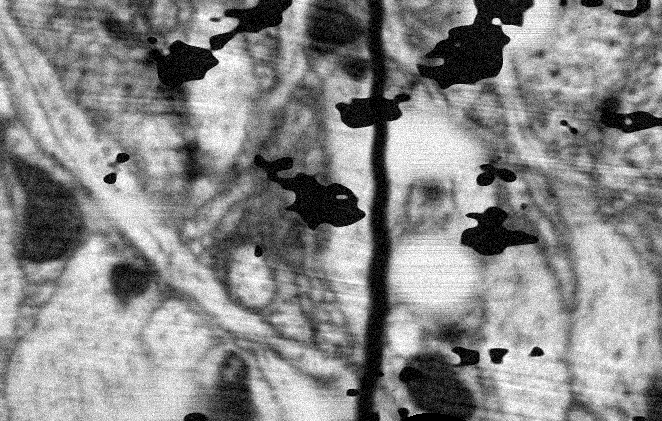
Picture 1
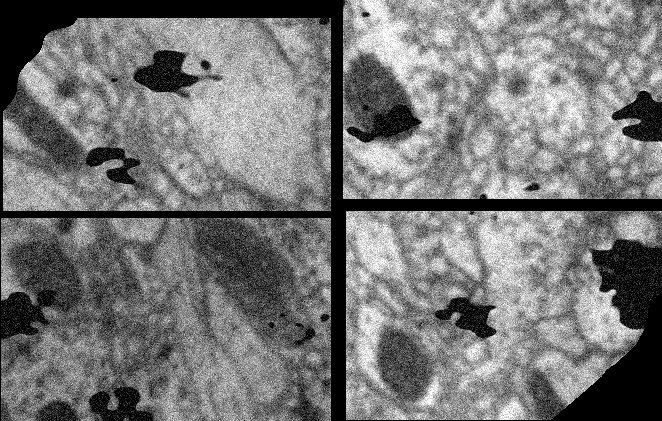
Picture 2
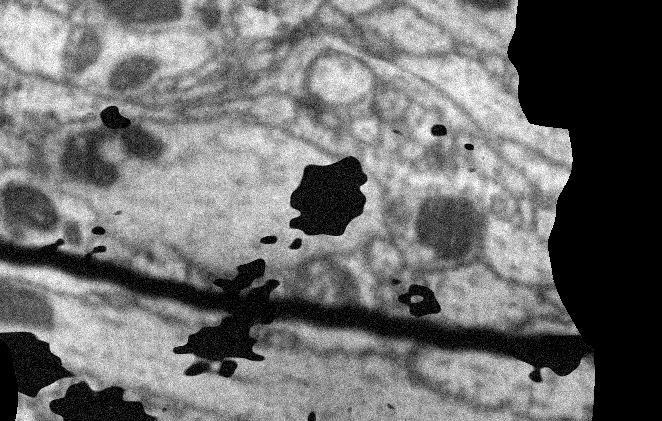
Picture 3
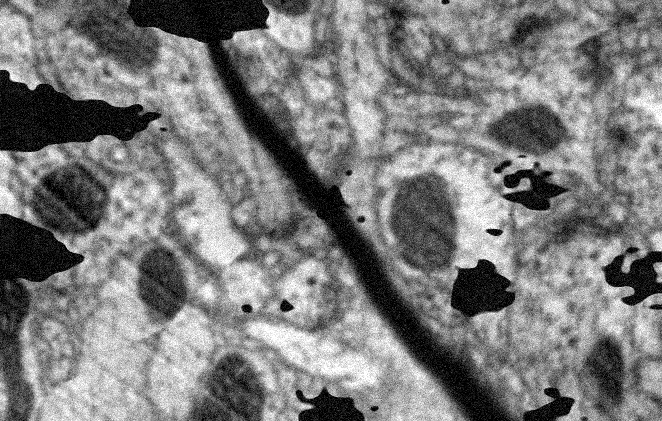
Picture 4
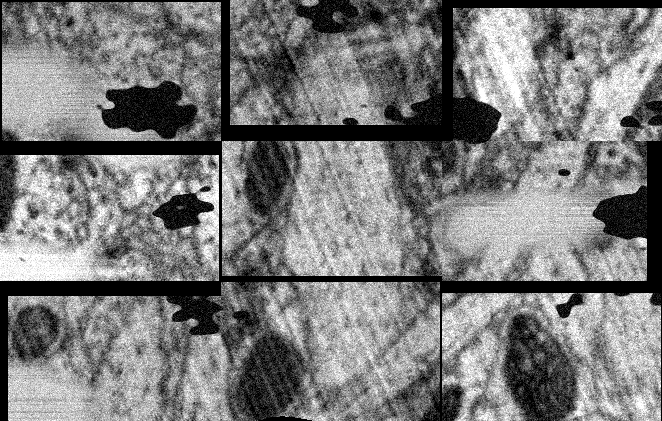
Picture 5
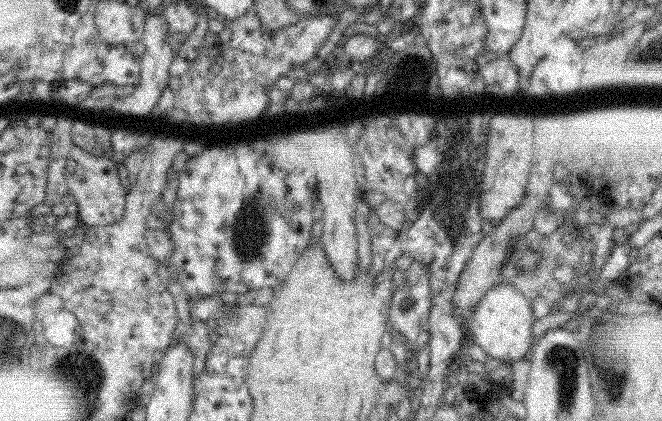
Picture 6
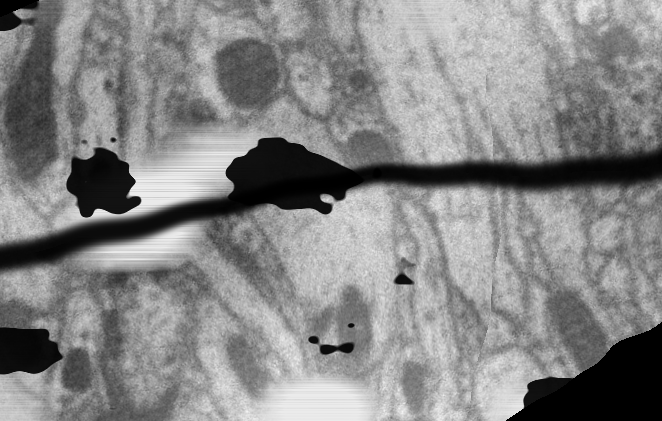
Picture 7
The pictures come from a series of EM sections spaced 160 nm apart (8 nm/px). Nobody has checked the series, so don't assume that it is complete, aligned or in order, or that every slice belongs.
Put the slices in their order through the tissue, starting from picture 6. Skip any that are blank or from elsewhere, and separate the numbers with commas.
6, 2, 4, 5, 1, 7, 3

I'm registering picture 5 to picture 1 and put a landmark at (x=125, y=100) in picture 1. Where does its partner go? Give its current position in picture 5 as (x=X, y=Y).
(x=583, y=47)

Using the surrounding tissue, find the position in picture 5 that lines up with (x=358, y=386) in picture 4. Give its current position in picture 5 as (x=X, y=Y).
(x=415, y=369)

